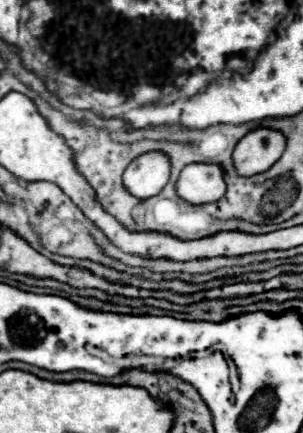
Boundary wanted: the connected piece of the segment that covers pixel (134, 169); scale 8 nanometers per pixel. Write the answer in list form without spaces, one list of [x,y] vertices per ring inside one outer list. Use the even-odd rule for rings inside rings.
[[[160,151],[144,153],[136,157],[122,175],[124,189],[136,199],[148,199],[158,195],[170,179],[168,157]]]

